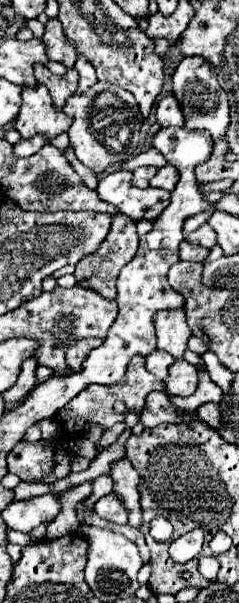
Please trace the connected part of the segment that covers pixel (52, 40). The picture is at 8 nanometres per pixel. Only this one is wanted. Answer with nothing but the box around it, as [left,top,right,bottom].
[42,19,76,69]

